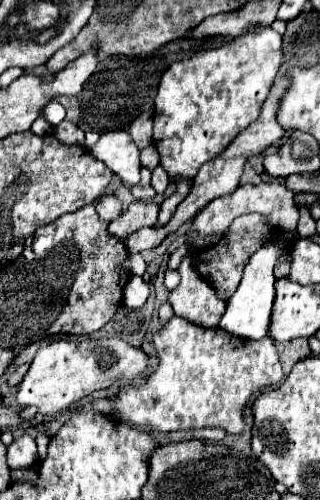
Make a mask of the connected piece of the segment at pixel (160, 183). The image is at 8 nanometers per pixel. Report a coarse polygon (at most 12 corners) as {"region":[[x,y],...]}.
{"region":[[158,165],[152,171],[150,185],[158,195],[166,191],[168,173]]}

